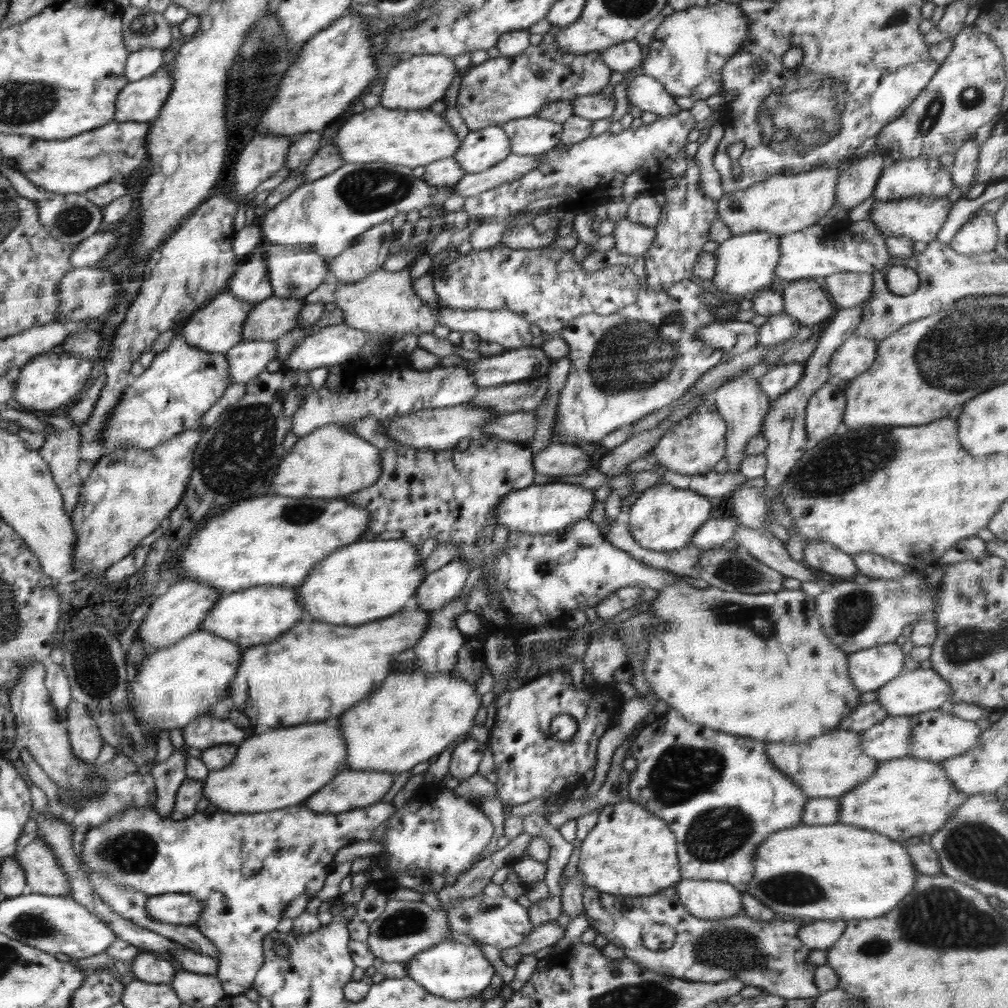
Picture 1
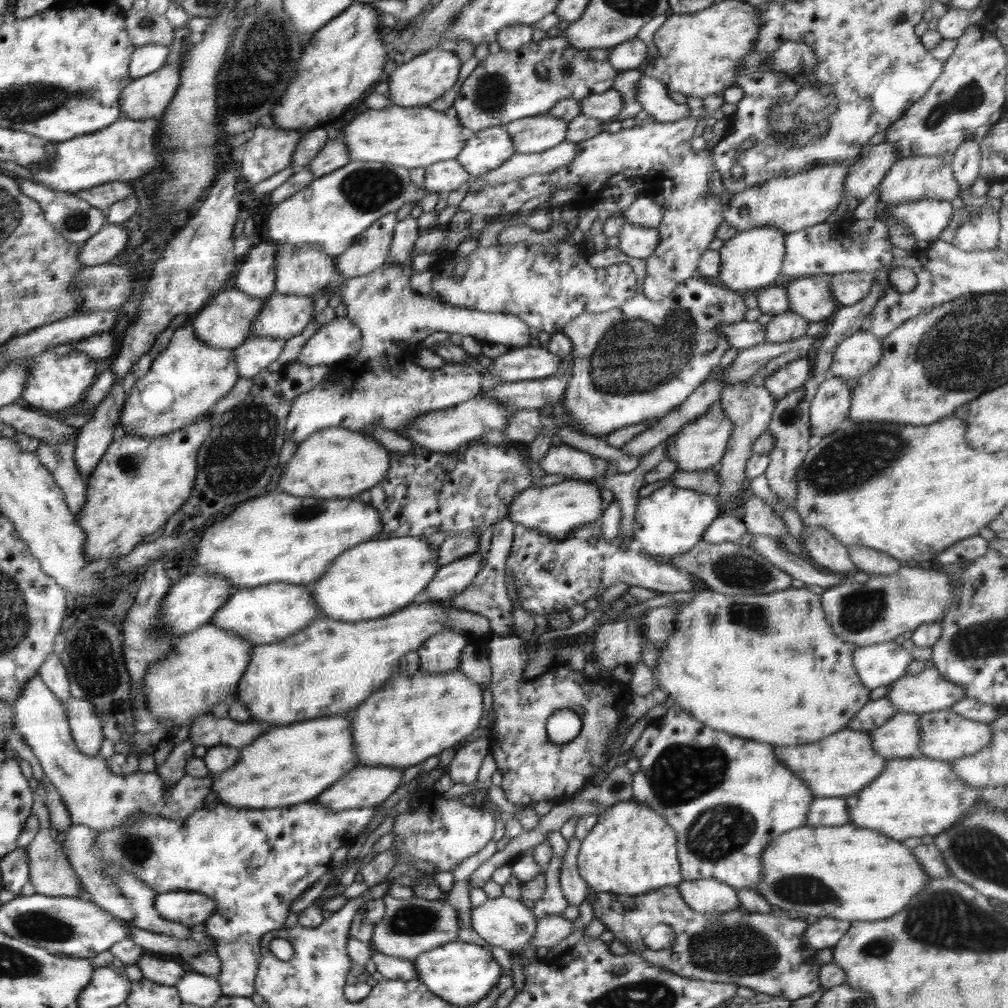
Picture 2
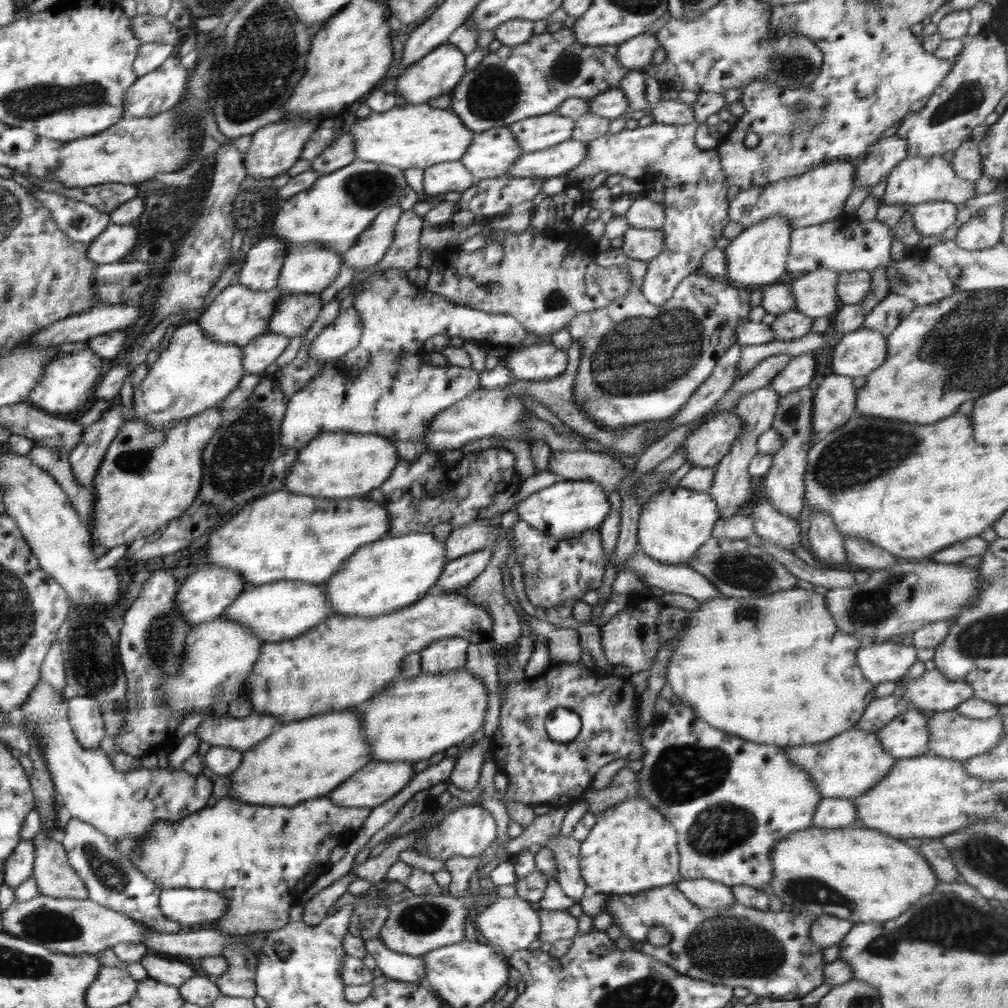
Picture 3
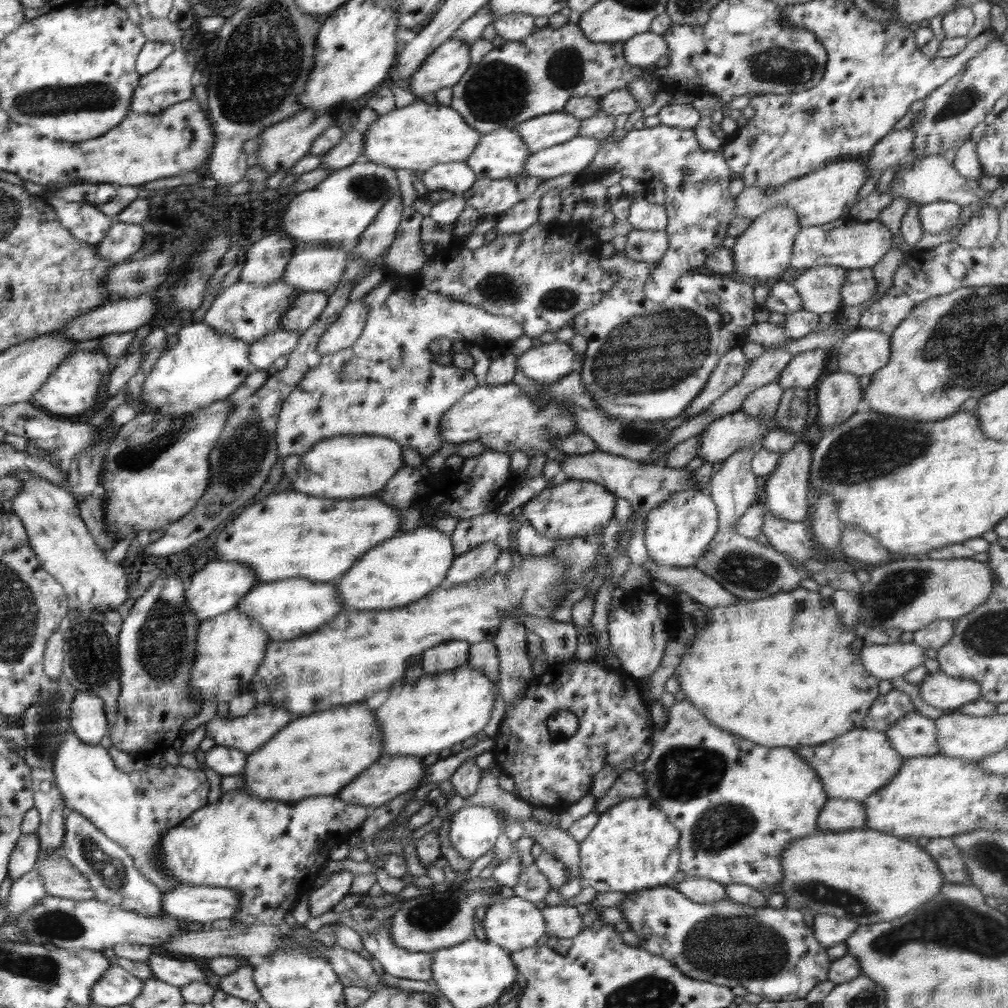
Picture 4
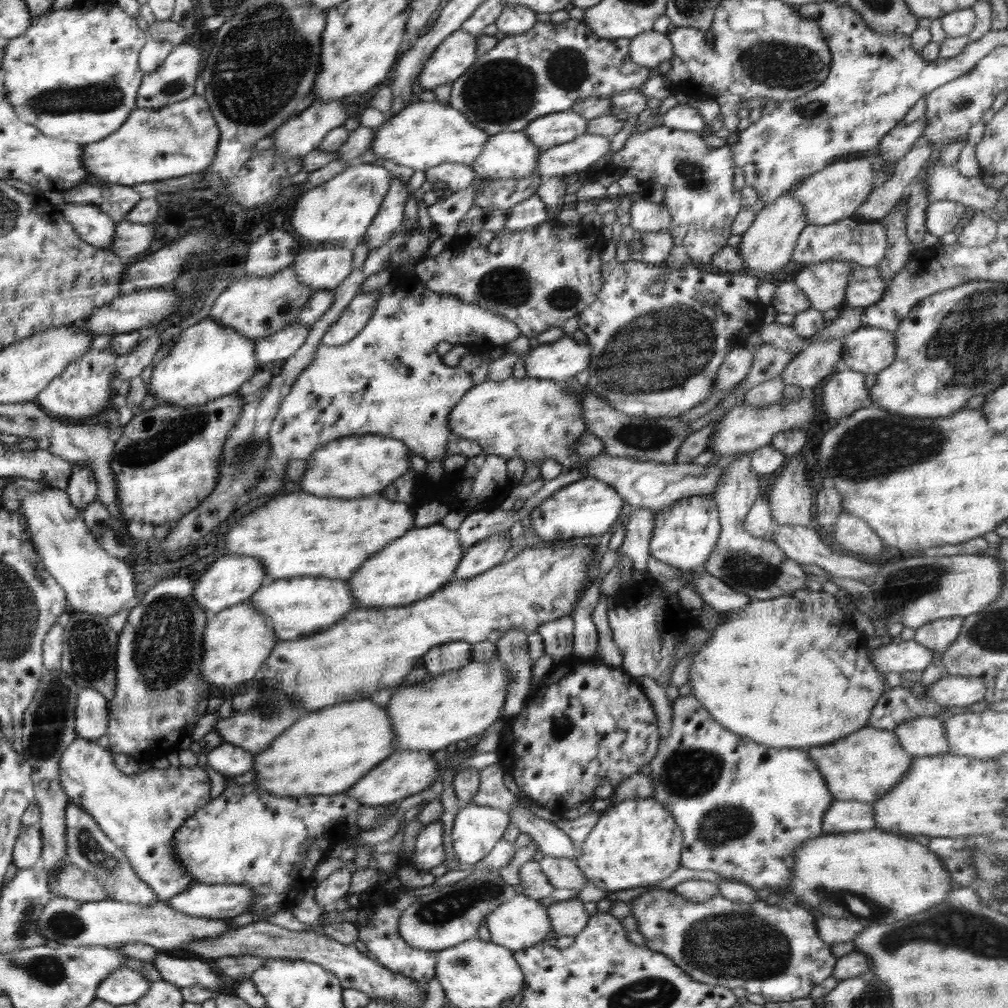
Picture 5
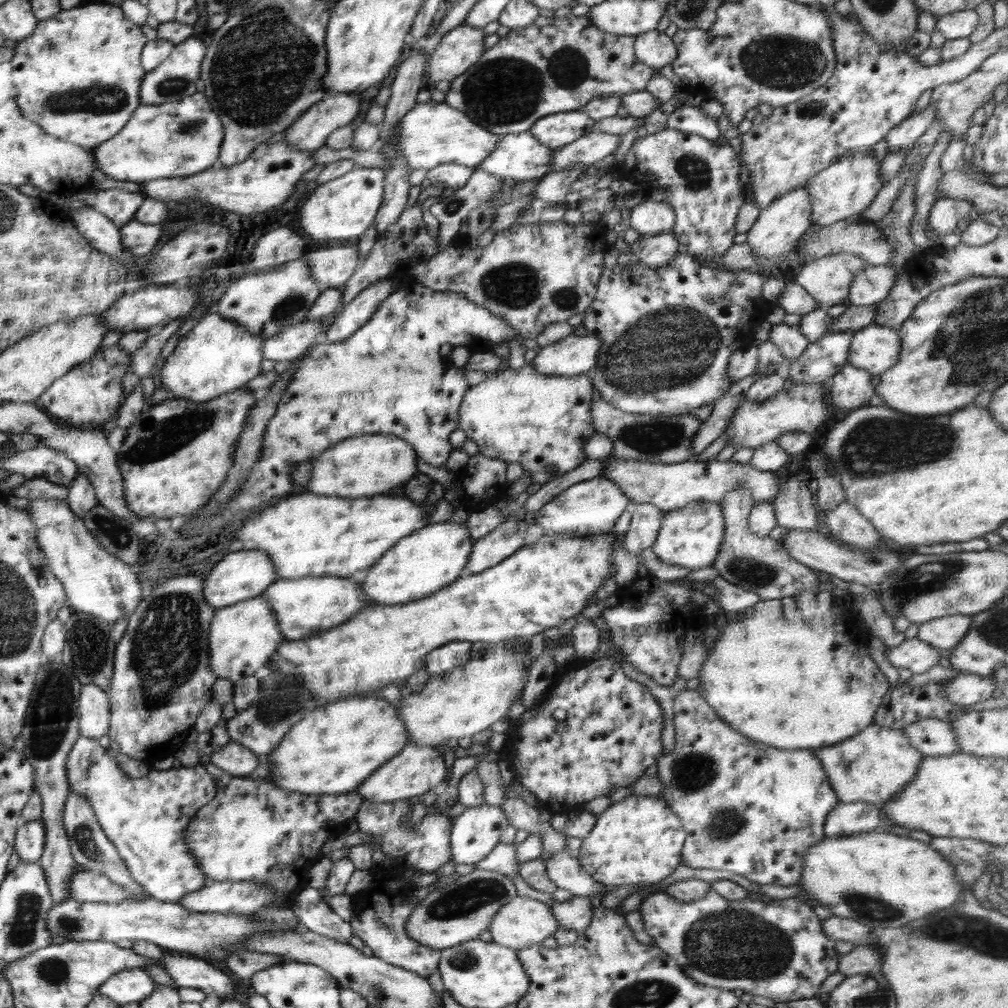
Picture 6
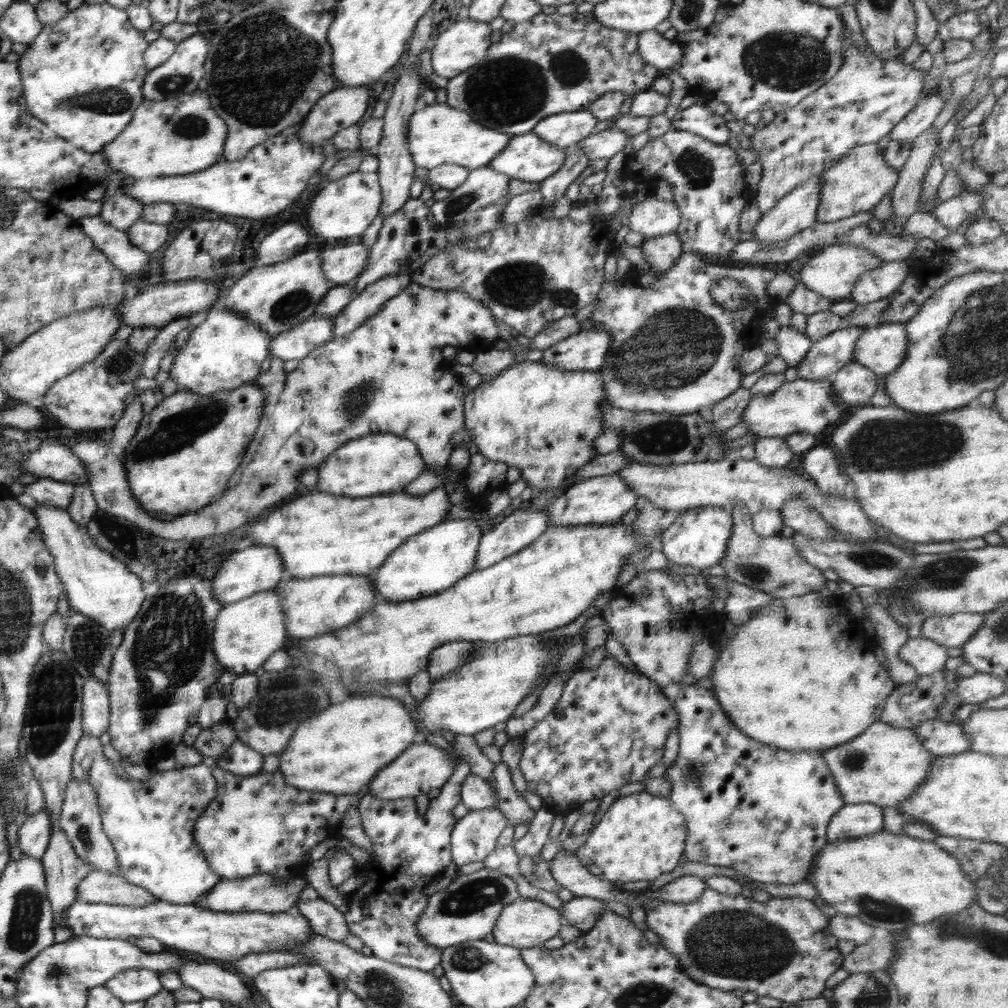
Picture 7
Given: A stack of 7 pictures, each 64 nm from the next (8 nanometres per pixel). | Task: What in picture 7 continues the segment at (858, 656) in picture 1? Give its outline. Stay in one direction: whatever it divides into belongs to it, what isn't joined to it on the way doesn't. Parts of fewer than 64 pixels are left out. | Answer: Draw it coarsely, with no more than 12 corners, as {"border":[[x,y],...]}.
{"border":[[911,638],[898,657],[921,675],[942,671],[948,647]]}

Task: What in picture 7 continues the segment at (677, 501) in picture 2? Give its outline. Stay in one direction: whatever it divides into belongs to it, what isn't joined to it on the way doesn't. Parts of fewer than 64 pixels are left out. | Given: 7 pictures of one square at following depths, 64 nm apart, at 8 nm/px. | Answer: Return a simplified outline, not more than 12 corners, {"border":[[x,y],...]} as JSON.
{"border":[[718,506],[681,512],[658,545],[671,566],[722,562],[732,515]]}

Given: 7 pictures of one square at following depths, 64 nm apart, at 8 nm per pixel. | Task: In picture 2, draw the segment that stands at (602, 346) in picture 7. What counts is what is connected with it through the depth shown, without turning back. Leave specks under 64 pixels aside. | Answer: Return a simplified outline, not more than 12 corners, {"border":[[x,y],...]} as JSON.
{"border":[[528,344],[496,356],[486,370],[502,382],[542,379],[562,360]]}

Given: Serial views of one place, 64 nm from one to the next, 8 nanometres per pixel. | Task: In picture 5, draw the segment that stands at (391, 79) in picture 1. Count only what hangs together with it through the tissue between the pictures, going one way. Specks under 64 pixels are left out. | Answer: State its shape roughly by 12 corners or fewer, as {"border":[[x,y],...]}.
{"border":[[450,33],[416,84],[434,90],[456,81],[476,62],[476,40]]}

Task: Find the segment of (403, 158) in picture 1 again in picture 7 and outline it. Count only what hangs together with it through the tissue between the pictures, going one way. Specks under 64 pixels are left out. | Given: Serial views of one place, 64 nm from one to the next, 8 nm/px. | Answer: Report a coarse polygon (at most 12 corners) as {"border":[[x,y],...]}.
{"border":[[447,103],[420,104],[408,124],[414,166],[486,167],[510,133]]}

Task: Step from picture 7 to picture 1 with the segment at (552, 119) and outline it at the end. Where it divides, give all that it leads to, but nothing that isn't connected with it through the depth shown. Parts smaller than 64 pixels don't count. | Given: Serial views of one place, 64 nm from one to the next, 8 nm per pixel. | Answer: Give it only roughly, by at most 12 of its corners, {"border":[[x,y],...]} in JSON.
{"border":[[536,115],[501,125],[510,152],[540,155],[560,143],[562,123]]}

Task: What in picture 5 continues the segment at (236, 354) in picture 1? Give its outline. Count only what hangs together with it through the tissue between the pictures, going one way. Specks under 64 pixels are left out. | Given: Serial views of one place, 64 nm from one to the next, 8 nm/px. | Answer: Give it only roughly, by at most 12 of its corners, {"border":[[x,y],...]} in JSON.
{"border":[[287,325],[256,341],[256,363],[286,360],[311,325]]}

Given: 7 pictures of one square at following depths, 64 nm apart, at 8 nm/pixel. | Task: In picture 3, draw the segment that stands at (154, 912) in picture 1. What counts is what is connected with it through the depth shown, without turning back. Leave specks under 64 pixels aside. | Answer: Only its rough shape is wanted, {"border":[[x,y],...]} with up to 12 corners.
{"border":[[161,890],[166,919],[191,929],[222,919],[214,890]]}

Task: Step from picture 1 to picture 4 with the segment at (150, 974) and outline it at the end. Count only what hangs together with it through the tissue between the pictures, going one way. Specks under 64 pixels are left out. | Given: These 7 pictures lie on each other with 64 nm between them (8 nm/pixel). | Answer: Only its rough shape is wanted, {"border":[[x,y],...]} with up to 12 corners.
{"border":[[154,954],[146,960],[154,978],[181,987],[208,982],[203,966]]}

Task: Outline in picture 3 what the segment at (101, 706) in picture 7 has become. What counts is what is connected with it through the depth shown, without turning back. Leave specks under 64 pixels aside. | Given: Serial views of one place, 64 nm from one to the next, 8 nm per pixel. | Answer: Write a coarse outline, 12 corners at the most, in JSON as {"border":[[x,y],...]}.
{"border":[[75,695],[66,704],[78,742],[96,749],[104,734],[98,699]]}

